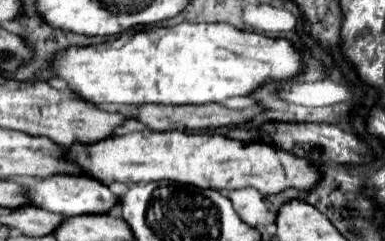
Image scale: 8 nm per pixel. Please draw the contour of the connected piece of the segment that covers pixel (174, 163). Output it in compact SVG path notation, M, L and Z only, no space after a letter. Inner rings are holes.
M137 131L123 137L105 137L97 143L75 143L65 159L97 181L141 183L141 181L181 181L217 191L255 187L263 195L281 193L287 187L311 189L317 183L317 167L269 143L239 143L221 135L191 135L183 131Z

